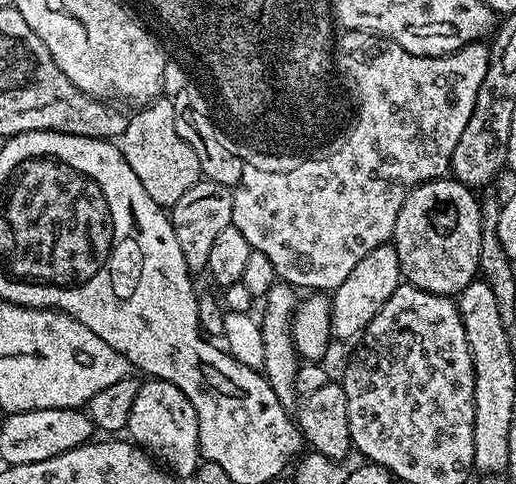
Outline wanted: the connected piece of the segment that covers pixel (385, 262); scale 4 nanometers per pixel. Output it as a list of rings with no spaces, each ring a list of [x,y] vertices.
[[[393,243],[376,246],[360,260],[356,270],[340,282],[338,288],[333,289],[330,301],[330,330],[335,341],[350,340],[361,337],[366,327],[376,318],[376,314],[392,298],[392,294],[403,283],[402,267]]]

